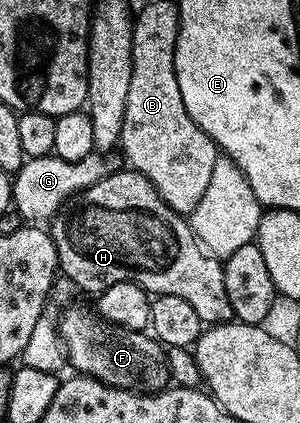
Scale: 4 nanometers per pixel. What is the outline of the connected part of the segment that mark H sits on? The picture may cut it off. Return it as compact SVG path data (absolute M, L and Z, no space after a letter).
M124 167L119 172L101 179L74 199L67 201L50 222L49 232L59 256L62 276L71 279L76 290L83 292L84 289L87 293L98 295L113 287L113 283L136 281L148 294L161 297L177 295L177 299L185 299L185 303L189 303L189 307L197 311L204 326L225 325L228 321L235 320L229 294L225 292L223 261L211 256L200 246L188 218L173 211L173 207L169 207L165 199L161 199L153 183L149 183L145 175L130 167Z

